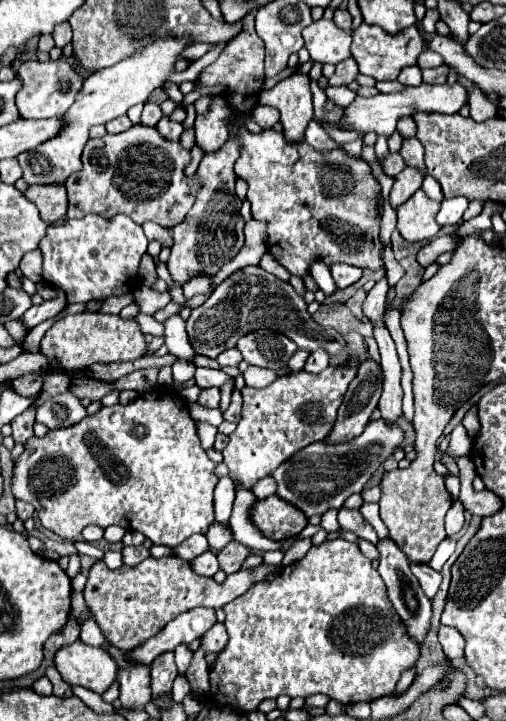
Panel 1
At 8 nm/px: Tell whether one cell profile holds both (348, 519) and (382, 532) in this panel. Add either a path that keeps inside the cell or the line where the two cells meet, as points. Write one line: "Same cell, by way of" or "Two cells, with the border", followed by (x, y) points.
Two cells, with the border (358, 510), (360, 512), (360, 515), (368, 522), (368, 524), (371, 524), (371, 526), (373, 526), (373, 528), (377, 531), (378, 540)

